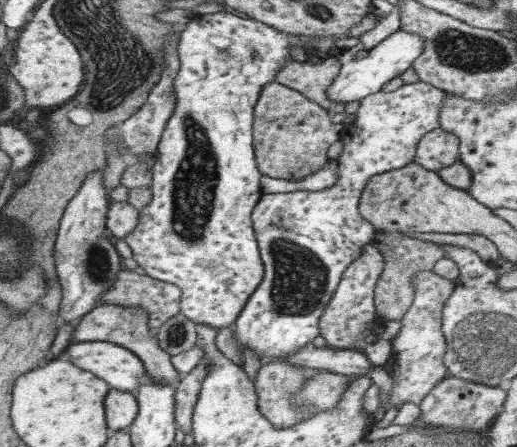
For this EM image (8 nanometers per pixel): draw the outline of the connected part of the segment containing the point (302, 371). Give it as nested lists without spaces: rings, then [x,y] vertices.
[[[276,360],[275,362],[261,363],[256,376],[254,378],[254,389],[256,395],[259,395],[258,403],[261,405],[262,415],[266,415],[266,419],[270,419],[274,423],[274,427],[280,429],[290,429],[302,421],[311,418],[312,406],[302,404],[298,406],[294,402],[294,395],[298,395],[306,383],[318,374],[318,368],[309,368],[306,366],[298,366],[286,360]]]

